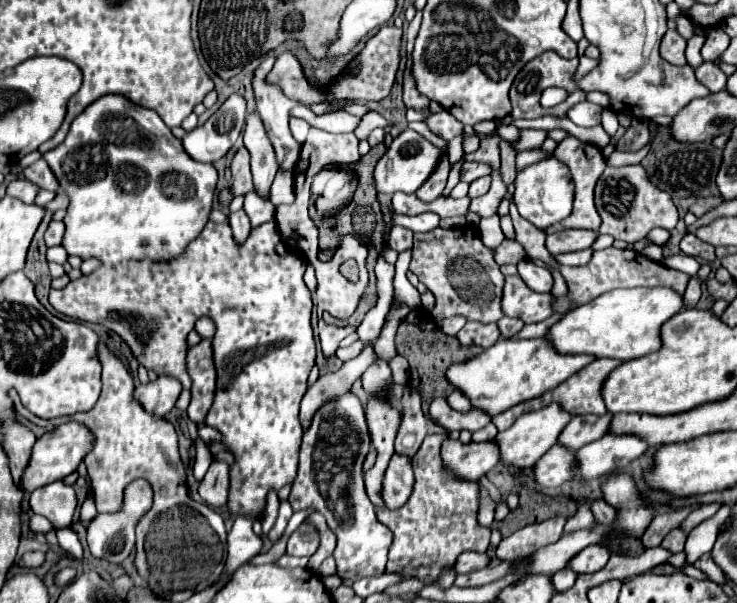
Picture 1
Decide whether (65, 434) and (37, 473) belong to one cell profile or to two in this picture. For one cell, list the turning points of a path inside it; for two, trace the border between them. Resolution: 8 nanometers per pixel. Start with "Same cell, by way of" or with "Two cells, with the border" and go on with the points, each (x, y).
Same cell, by way of (52, 453)

